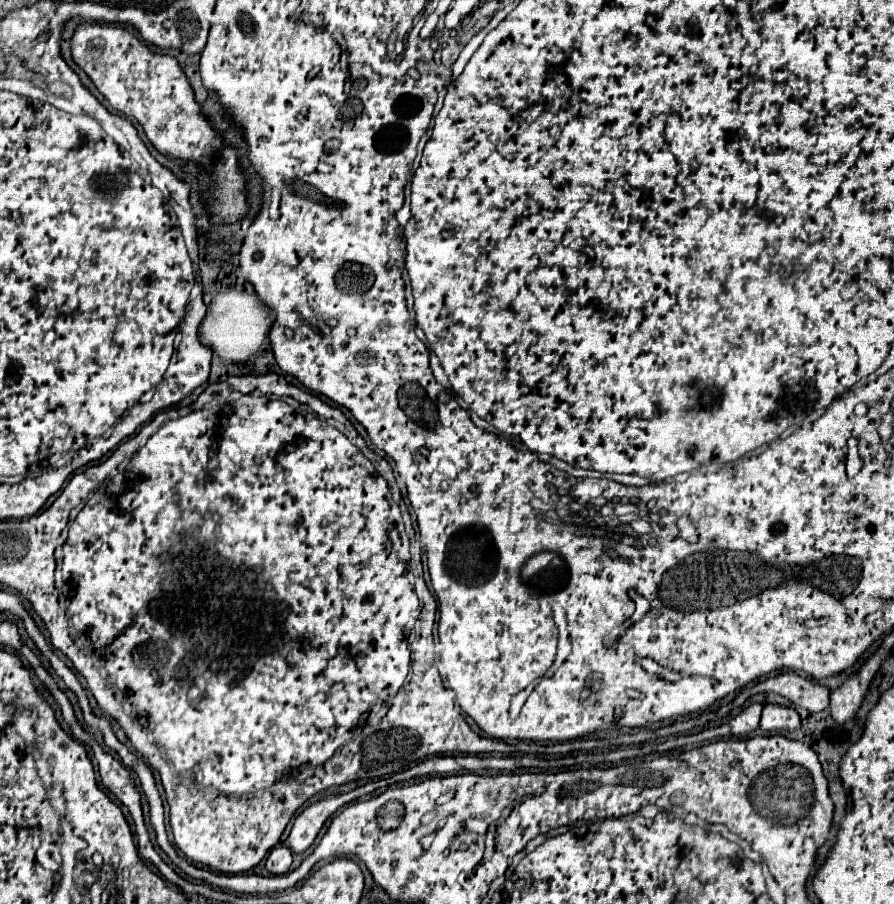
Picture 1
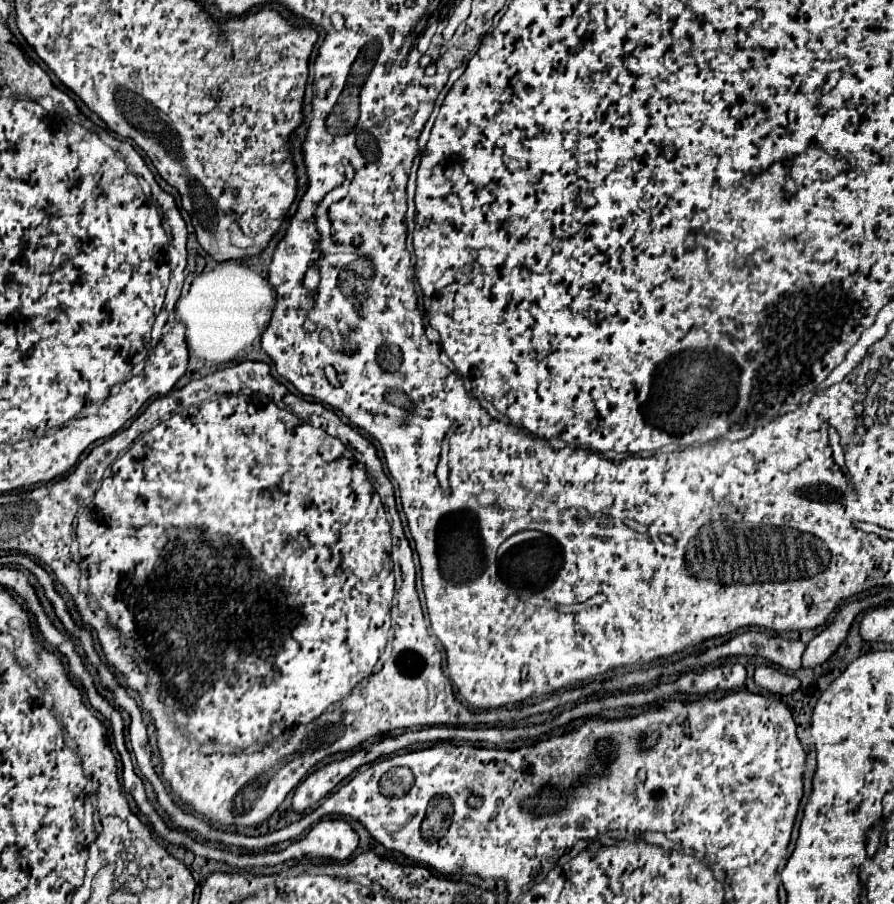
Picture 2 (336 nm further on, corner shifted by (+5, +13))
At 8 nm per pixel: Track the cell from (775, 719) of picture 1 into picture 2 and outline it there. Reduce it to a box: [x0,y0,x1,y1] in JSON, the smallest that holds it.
[754,665,800,695]

